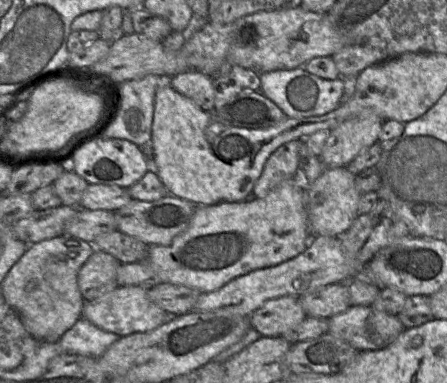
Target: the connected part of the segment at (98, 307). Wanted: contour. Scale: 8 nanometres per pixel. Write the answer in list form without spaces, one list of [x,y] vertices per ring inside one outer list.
[[[140,286],[117,287],[93,301],[84,301],[82,316],[97,327],[124,337],[133,333],[153,330],[169,319],[169,314],[151,301],[147,289]]]

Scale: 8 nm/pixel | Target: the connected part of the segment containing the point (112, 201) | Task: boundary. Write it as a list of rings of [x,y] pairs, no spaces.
[[[89,184],[79,202],[80,209],[115,212],[132,200],[127,188],[103,184]]]

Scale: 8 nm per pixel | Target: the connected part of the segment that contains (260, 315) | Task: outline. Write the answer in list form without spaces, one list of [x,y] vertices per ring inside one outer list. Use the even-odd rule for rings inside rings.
[[[300,297],[270,299],[250,316],[251,327],[262,337],[279,337],[297,327],[307,317]]]

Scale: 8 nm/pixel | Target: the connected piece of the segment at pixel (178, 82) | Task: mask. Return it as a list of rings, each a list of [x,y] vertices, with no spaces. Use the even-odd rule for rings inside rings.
[[[188,70],[171,77],[169,84],[176,92],[193,100],[204,111],[214,111],[214,88],[211,76],[197,70]]]

